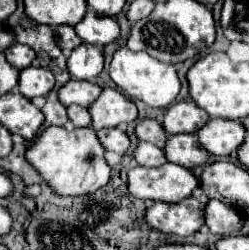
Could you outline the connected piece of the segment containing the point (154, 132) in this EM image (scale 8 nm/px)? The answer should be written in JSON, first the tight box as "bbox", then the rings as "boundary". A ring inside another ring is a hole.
{"bbox":[136,119,168,149],"boundary":[[[144,119],[144,121],[140,121],[136,125],[136,135],[138,135],[140,141],[154,143],[160,149],[166,145],[166,139],[168,139],[168,133],[164,131],[164,127],[156,119]]]}

